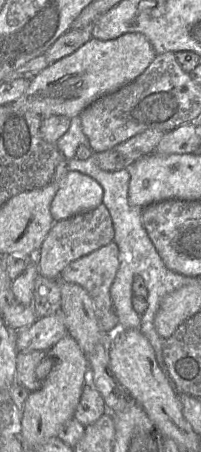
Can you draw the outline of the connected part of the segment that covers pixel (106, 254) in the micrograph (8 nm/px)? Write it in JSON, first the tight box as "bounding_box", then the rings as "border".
{"bounding_box":[61,241,119,334],"border":[[[112,241],[101,248],[71,262],[61,273],[62,280],[75,283],[85,288],[93,300],[96,317],[100,328],[107,334],[119,329],[119,318],[114,309],[110,288],[119,269],[119,248]]]}

